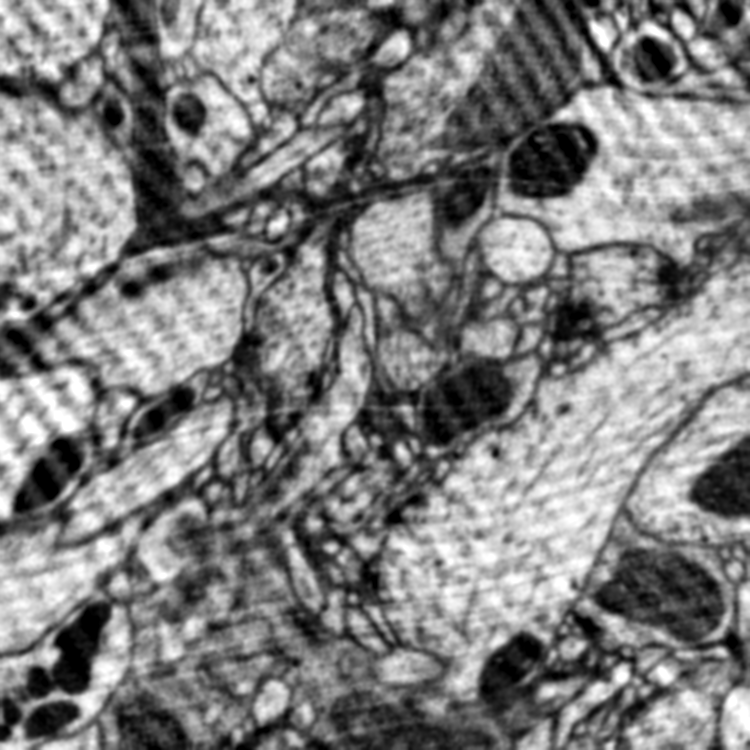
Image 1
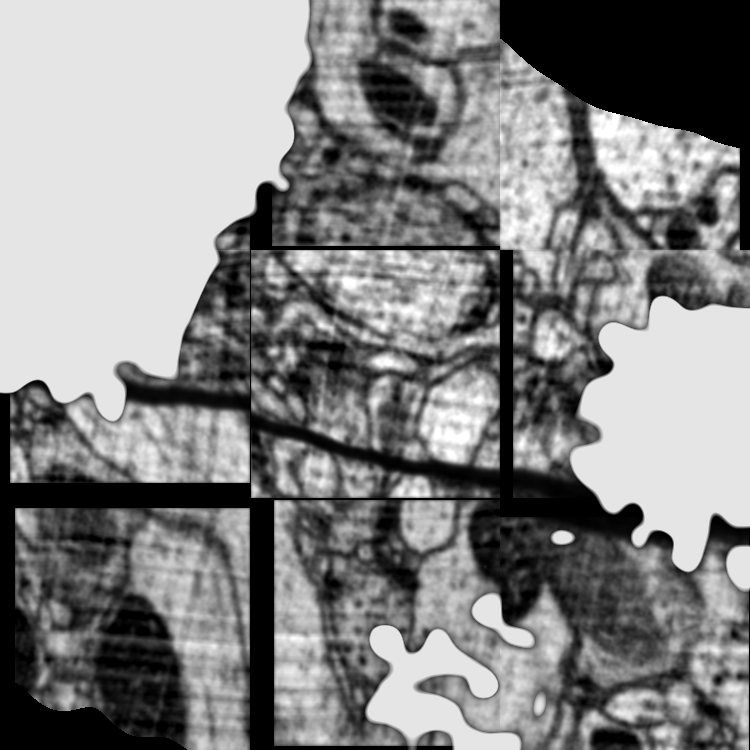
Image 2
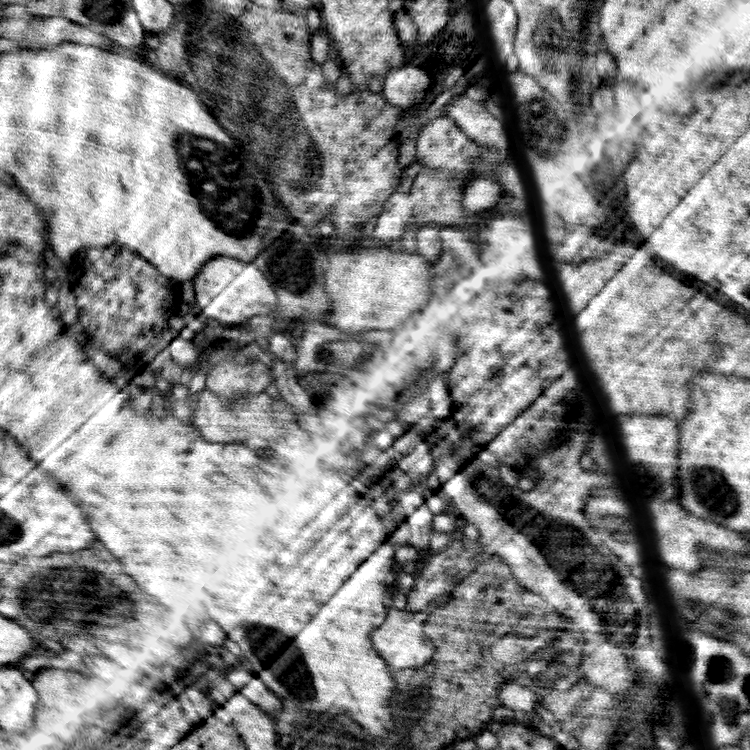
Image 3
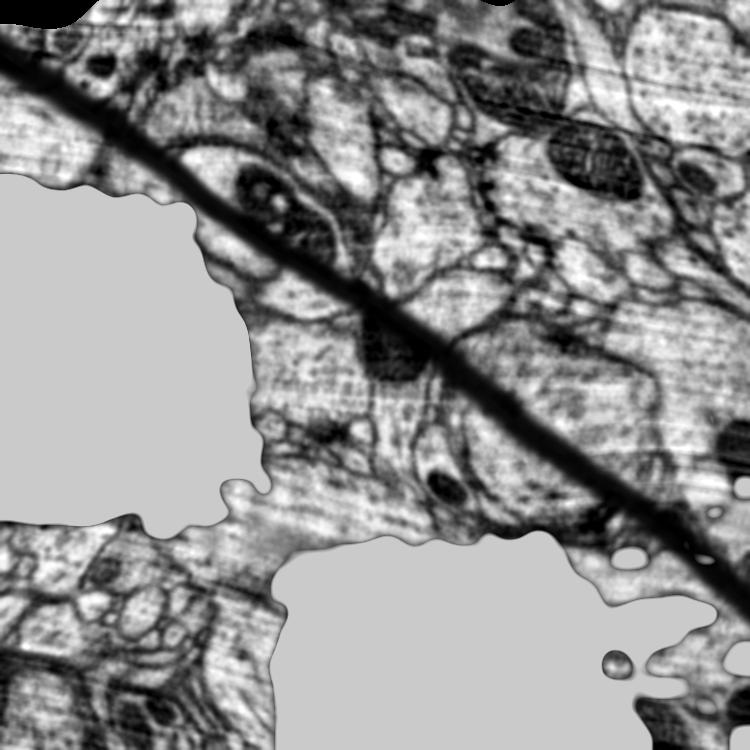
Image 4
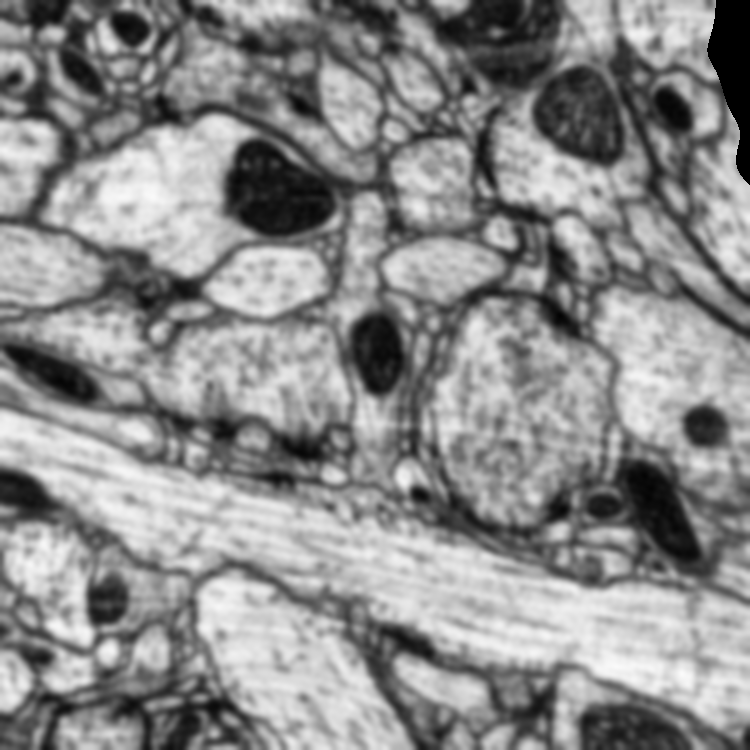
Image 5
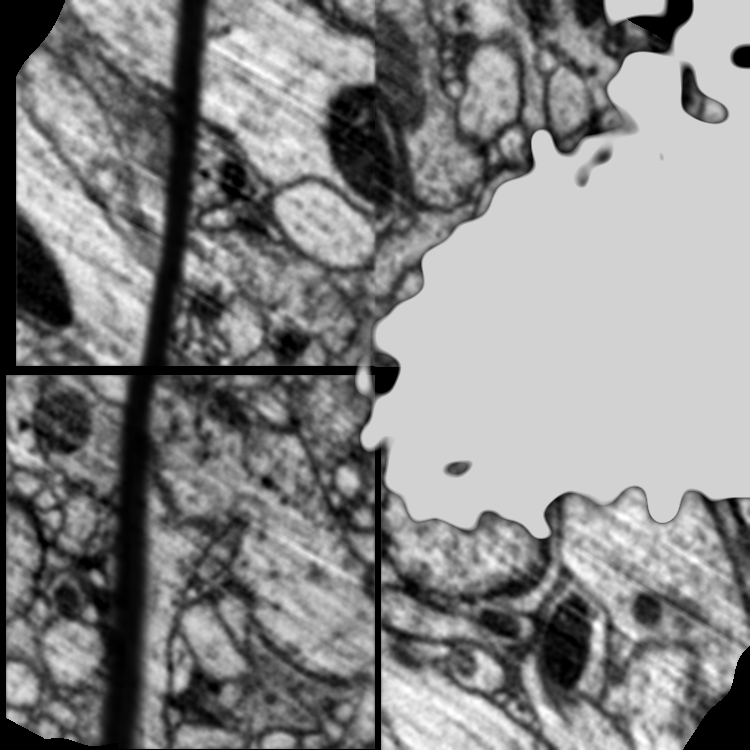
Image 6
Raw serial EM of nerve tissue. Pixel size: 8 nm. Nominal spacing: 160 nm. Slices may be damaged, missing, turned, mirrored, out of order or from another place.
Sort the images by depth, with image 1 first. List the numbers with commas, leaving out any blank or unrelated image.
1, 3, 2, 6, 5, 4

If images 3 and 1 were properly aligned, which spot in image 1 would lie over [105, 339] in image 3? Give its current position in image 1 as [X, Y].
[624, 325]

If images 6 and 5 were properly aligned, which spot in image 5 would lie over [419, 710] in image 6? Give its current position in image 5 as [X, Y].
[578, 629]

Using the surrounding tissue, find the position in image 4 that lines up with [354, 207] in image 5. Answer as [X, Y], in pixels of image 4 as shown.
[345, 254]

